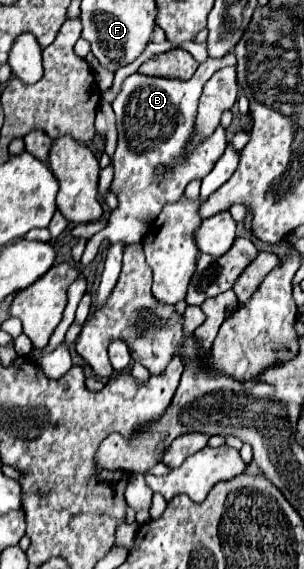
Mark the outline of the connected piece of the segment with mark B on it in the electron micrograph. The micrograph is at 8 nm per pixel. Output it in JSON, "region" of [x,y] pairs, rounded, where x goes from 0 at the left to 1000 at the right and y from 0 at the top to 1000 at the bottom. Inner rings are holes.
{"region":[[[757,91],[734,102],[684,102],[655,112],[635,137],[615,144],[602,141],[556,141],[556,137],[510,137],[470,134],[457,127],[418,134],[398,148],[398,162],[372,176],[372,197],[385,204],[385,228],[391,246],[372,271],[378,313],[365,334],[391,348],[391,366],[365,373],[359,394],[345,404],[326,408],[332,425],[418,425],[444,429],[470,422],[470,408],[484,408],[490,394],[510,380],[523,380],[530,366],[549,355],[589,351],[609,327],[641,313],[674,313],[707,285],[734,274],[747,260],[740,225],[707,225],[707,232],[668,246],[635,264],[615,260],[622,243],[641,228],[641,204],[655,169],[668,162],[668,148],[727,120],[776,112],[773,97]],[[523,292],[549,292],[543,306],[516,306]]]}

